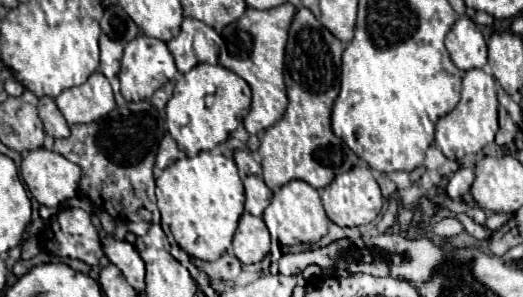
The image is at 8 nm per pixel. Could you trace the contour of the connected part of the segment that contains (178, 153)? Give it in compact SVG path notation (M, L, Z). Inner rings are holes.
M164 134L162 142L160 142L160 148L158 148L158 156L156 156L156 174L162 172L168 164L172 164L172 162L176 162L184 156L186 154L176 146L176 142L168 134Z

